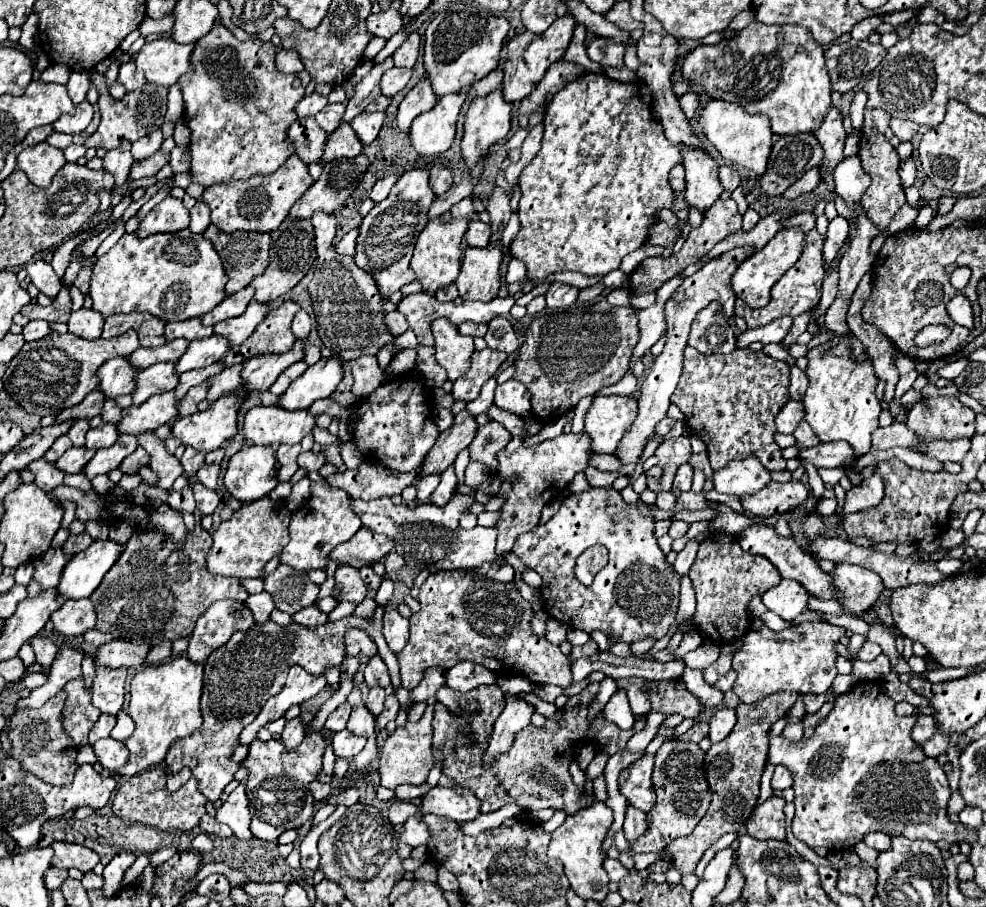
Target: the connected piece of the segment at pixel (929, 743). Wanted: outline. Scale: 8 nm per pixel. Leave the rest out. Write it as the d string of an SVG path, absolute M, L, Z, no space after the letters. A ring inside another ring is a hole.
M934 734L930 740L926 740L924 744L920 744L920 750L922 750L924 756L928 756L928 758L938 758L940 754L946 754L946 752L948 752L948 746L950 746L948 736L944 736L944 734Z

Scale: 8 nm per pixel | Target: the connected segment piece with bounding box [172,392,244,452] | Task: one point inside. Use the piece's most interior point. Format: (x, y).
(208, 430)

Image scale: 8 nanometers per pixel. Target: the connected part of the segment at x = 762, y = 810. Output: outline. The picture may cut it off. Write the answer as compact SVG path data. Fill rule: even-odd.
M772 796L766 802L758 804L752 816L746 822L748 836L756 840L786 840L786 822L784 822L784 798Z

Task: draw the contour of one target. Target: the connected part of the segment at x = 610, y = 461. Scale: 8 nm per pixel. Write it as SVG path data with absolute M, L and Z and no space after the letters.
M597 454L589 459L589 466L604 472L618 471L622 463L614 454Z

